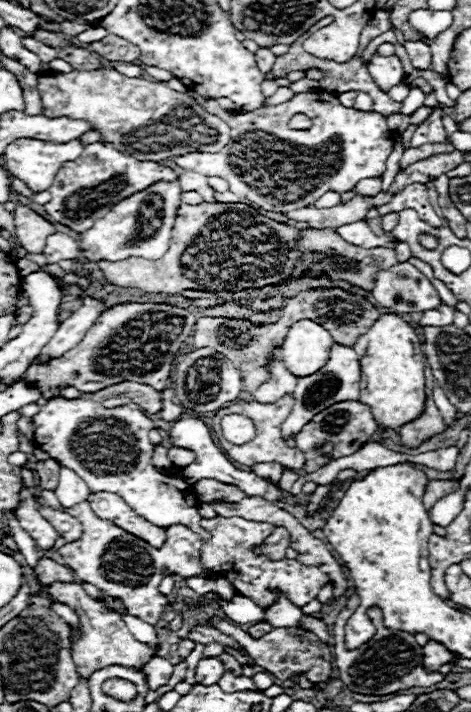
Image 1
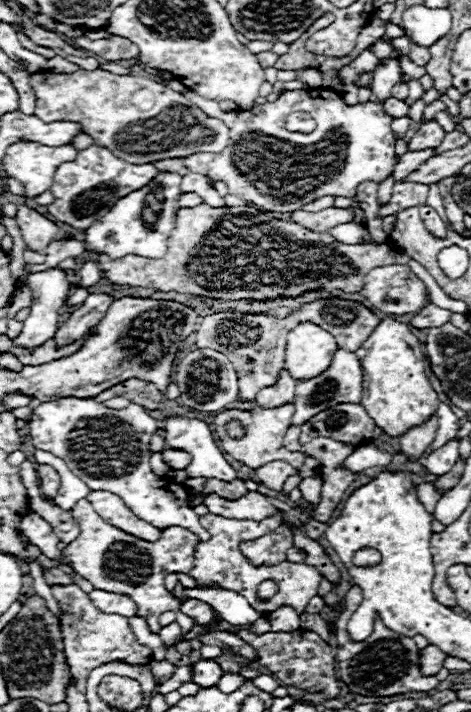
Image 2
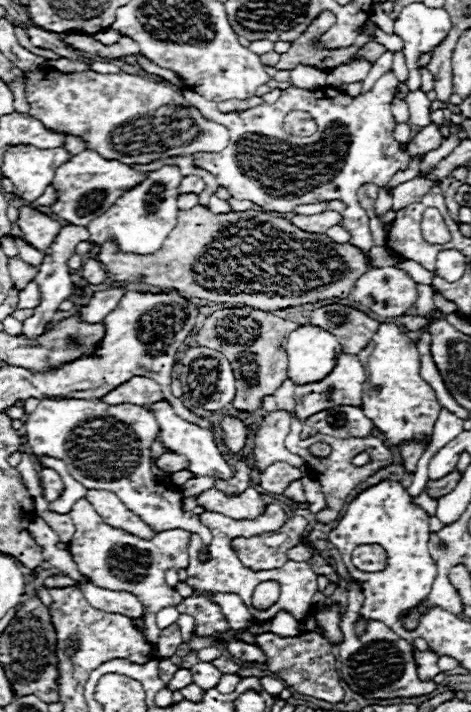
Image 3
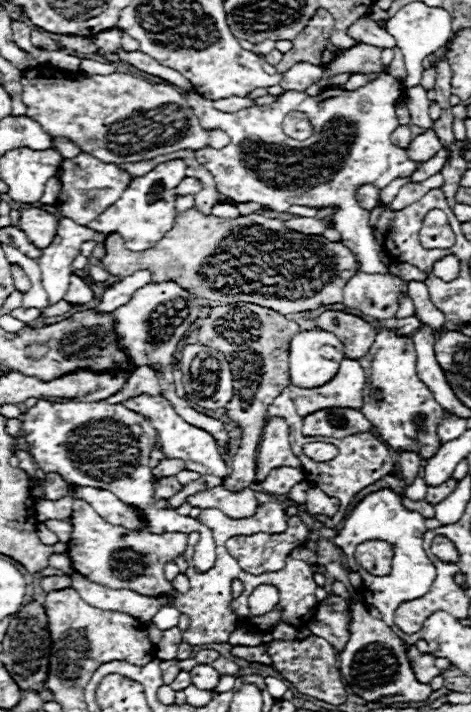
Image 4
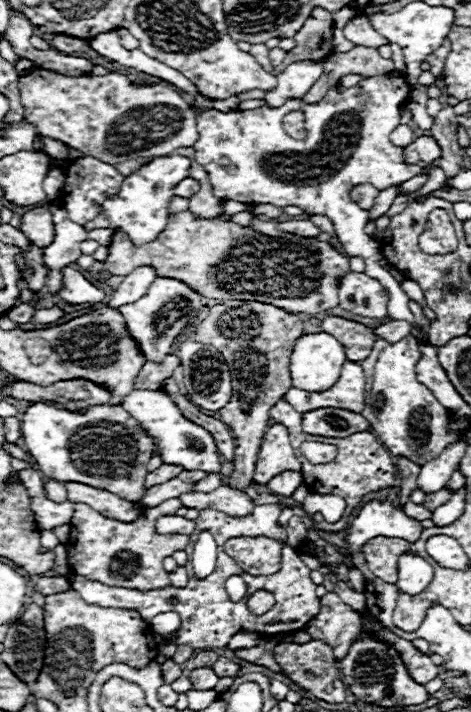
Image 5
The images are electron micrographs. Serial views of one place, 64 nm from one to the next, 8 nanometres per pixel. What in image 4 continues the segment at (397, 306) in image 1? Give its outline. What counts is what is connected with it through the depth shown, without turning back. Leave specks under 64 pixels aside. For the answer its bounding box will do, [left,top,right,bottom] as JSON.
[342,272,406,320]

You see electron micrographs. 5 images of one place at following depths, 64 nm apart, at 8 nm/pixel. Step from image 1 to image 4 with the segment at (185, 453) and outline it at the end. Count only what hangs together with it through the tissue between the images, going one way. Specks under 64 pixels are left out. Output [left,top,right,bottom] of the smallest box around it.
[152,458,184,480]

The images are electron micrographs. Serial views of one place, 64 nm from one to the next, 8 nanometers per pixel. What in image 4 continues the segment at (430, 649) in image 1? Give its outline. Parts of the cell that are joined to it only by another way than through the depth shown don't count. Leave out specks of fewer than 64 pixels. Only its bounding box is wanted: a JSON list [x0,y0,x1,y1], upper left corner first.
[408,646,440,682]

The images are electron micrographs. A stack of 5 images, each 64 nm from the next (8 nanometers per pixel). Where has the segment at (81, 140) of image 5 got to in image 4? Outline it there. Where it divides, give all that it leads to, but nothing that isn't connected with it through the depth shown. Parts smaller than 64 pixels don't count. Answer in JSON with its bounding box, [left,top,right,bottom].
[22,68,228,164]

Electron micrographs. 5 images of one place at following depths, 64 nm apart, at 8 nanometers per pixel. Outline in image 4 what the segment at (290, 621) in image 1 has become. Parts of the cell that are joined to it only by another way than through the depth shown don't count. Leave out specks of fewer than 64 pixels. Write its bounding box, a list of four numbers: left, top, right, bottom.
[272,624,298,640]

